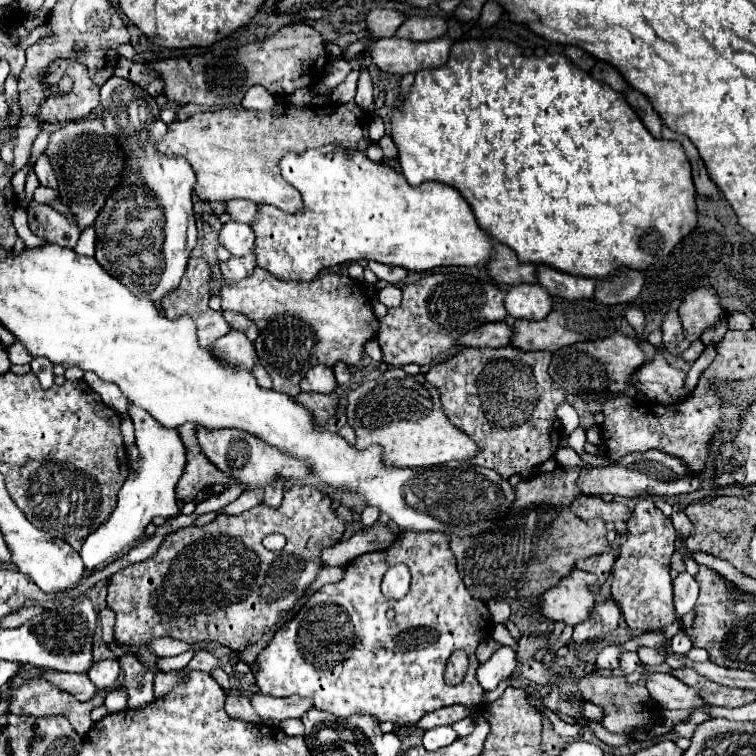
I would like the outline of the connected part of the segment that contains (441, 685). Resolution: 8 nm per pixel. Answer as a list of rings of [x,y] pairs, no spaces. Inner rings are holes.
[[[402,532],[390,548],[354,558],[352,564],[346,566],[344,578],[312,594],[304,608],[276,632],[268,646],[258,654],[260,672],[256,684],[260,692],[278,698],[298,694],[310,698],[316,710],[330,712],[338,718],[370,714],[374,720],[392,722],[394,726],[414,726],[424,714],[442,706],[478,706],[484,690],[476,680],[476,648],[490,634],[494,622],[486,604],[466,592],[448,542],[450,538],[440,534]],[[398,562],[404,562],[410,568],[410,592],[402,600],[388,600],[380,592],[380,582],[384,572]],[[454,650],[464,650],[468,654],[470,668],[462,684],[448,686],[444,682],[444,666]]]

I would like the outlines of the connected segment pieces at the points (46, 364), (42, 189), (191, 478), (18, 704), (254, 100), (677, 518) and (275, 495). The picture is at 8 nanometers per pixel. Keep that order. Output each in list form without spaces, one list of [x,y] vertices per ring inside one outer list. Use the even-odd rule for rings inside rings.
[[[36,356],[36,358],[32,358],[30,366],[32,366],[32,372],[38,376],[38,380],[40,380],[42,388],[50,388],[50,386],[54,384],[52,362],[50,362],[48,358],[44,358],[44,356]]]
[[[40,184],[40,186],[34,190],[34,200],[40,202],[40,204],[48,204],[48,202],[56,202],[56,200],[60,200],[60,194],[58,194],[58,190]]]
[[[184,424],[178,428],[180,440],[186,448],[186,466],[180,476],[176,496],[184,502],[202,502],[214,492],[232,486],[232,480],[228,476],[222,476],[222,472],[200,452],[200,444],[196,440],[196,428],[192,424]]]
[[[38,680],[36,684],[24,684],[16,688],[16,696],[12,696],[12,714],[26,714],[26,716],[50,716],[62,714],[70,720],[74,730],[84,736],[92,728],[90,710],[100,706],[106,698],[106,692],[98,692],[96,700],[80,702],[70,692],[60,690],[58,686]]]
[[[252,86],[248,88],[244,100],[242,100],[242,106],[246,110],[258,110],[258,112],[266,112],[266,110],[272,110],[276,106],[276,96],[272,96],[266,88],[262,86]]]
[[[674,512],[672,514],[672,522],[674,522],[674,528],[676,532],[682,536],[682,538],[688,538],[688,534],[692,532],[692,522],[688,520],[688,516],[684,512]]]
[[[276,484],[276,486],[268,486],[264,488],[264,504],[266,506],[280,506],[282,502],[282,492],[284,492],[284,484]]]

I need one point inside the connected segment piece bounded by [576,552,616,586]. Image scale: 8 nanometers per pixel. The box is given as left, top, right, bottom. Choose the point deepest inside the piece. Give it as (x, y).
(601, 565)

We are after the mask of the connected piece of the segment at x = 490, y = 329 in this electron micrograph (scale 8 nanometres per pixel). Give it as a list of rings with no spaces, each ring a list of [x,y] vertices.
[[[508,322],[500,324],[484,324],[476,328],[476,332],[468,332],[468,336],[460,338],[462,346],[490,346],[490,348],[500,348],[508,346],[512,342],[512,326]]]

